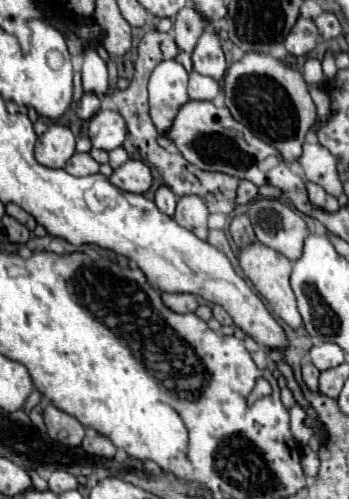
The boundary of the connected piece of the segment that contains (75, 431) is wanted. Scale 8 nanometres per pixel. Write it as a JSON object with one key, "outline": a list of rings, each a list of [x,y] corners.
{"outline":[[[49,404],[43,412],[43,420],[47,426],[47,434],[51,440],[55,442],[63,442],[65,446],[79,446],[83,442],[85,436],[85,428],[81,426],[81,422],[65,412],[61,412],[59,408],[55,408],[53,404]]]}

